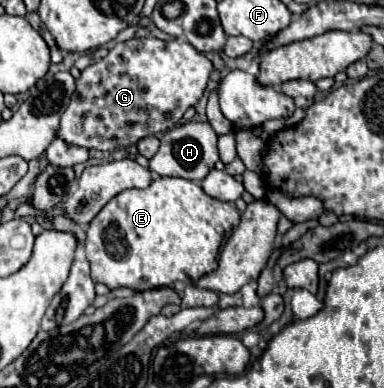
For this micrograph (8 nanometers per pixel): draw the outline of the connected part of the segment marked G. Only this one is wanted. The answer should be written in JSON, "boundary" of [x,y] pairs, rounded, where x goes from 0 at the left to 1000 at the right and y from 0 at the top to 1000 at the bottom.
{"boundary":[[[341,98],[331,108],[315,108],[289,124],[273,149],[232,165],[195,206],[195,237],[159,299],[148,356],[159,356],[180,376],[294,392],[357,371],[367,356],[398,351],[409,340],[435,340],[466,320],[492,273],[513,268],[523,242],[534,237],[549,180],[549,155],[482,103],[430,108],[414,98]]]}

